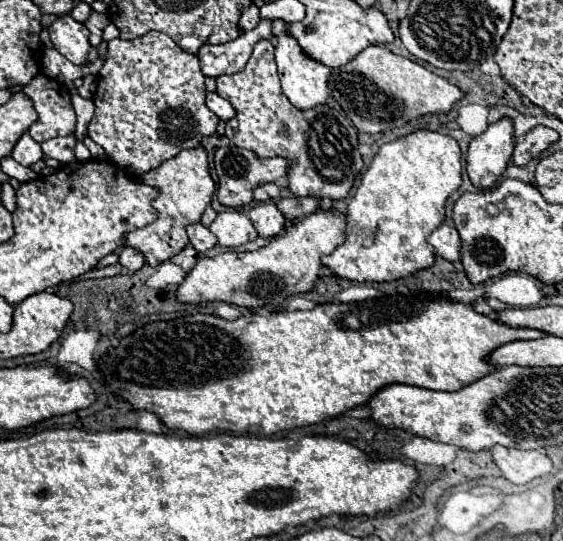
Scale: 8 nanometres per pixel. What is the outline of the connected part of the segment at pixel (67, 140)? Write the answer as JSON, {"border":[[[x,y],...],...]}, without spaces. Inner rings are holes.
{"border":[[[69,134],[65,138],[51,138],[41,143],[44,156],[55,156],[59,162],[73,162],[73,146],[75,146],[77,138],[75,134]]]}

